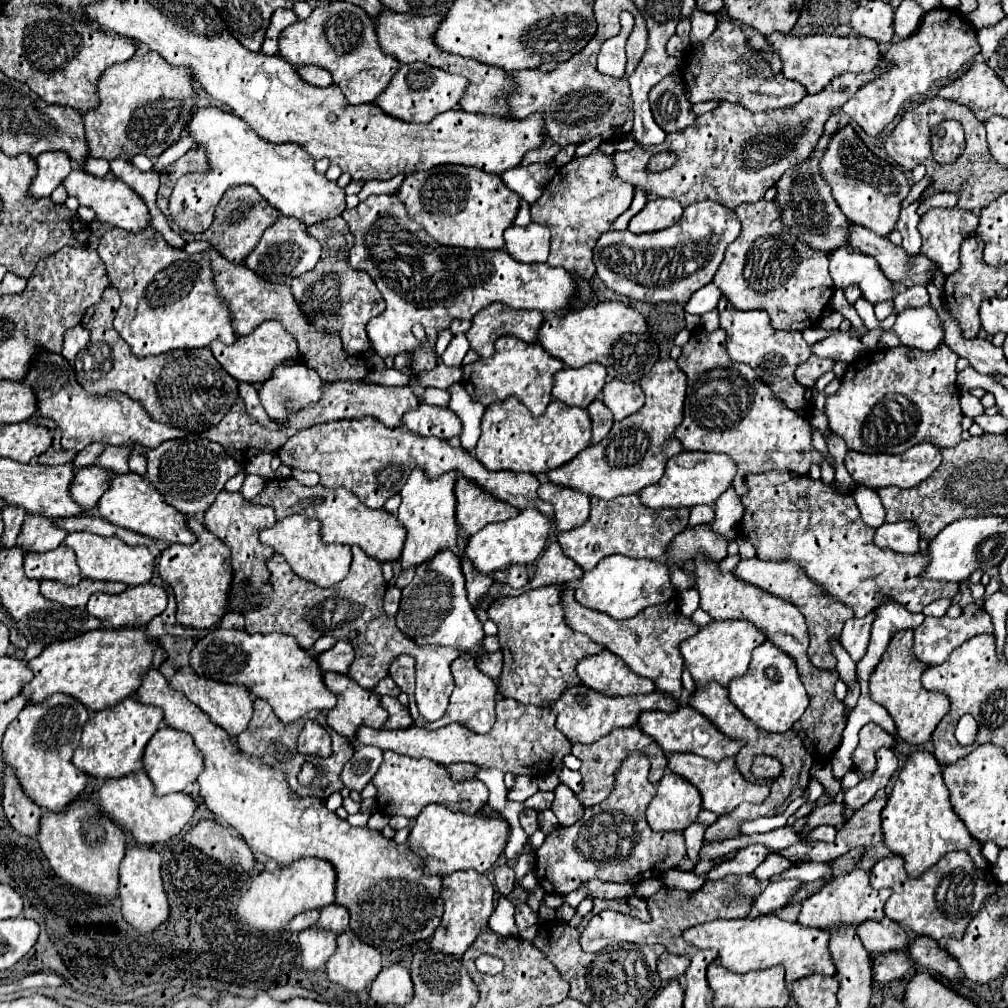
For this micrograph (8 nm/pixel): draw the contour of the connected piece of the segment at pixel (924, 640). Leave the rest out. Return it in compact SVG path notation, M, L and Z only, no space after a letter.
M967 604L963 608L961 616L955 620L951 620L947 616L941 616L941 618L925 616L923 624L915 630L915 648L913 648L915 658L927 666L943 664L957 646L961 646L965 640L973 638L975 634L993 634L991 616L985 612L985 608L979 608L977 604Z

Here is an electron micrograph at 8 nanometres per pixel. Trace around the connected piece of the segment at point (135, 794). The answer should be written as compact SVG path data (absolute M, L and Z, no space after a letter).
M143 770L123 778L105 780L103 786L99 788L99 806L119 828L131 832L137 844L147 844L147 846L165 842L175 834L179 834L185 828L185 824L191 820L195 810L195 804L189 794L177 792L161 798L155 796L153 784Z

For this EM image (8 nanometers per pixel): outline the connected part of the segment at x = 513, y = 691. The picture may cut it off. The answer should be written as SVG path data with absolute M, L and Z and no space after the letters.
M543 586L521 596L501 596L491 602L487 614L499 628L497 638L505 656L499 690L505 698L515 698L521 704L541 706L557 700L565 688L581 682L575 672L577 662L603 650L589 636L565 626L559 586Z

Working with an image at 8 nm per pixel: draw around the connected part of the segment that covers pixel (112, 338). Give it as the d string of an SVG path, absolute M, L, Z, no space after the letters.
M109 286L105 288L101 300L85 312L81 324L91 332L91 340L75 358L75 374L79 384L89 394L107 394L113 390L123 392L137 400L153 420L185 432L205 432L217 426L217 422L221 422L221 418L239 398L237 380L221 368L209 348L171 350L159 356L135 358L127 342L113 328L117 308L119 294Z

